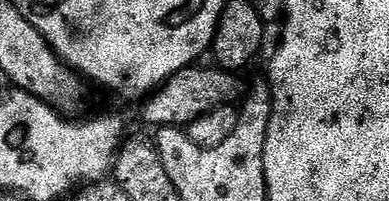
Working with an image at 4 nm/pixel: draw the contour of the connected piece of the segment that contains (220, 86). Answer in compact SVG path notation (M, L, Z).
M191 66L172 74L161 87L155 88L141 101L144 123L154 124L155 129L181 129L196 118L212 111L213 108L234 106L243 99L244 87L242 88L241 82L237 80L239 77L235 73L223 71L217 66L198 67L202 66Z

